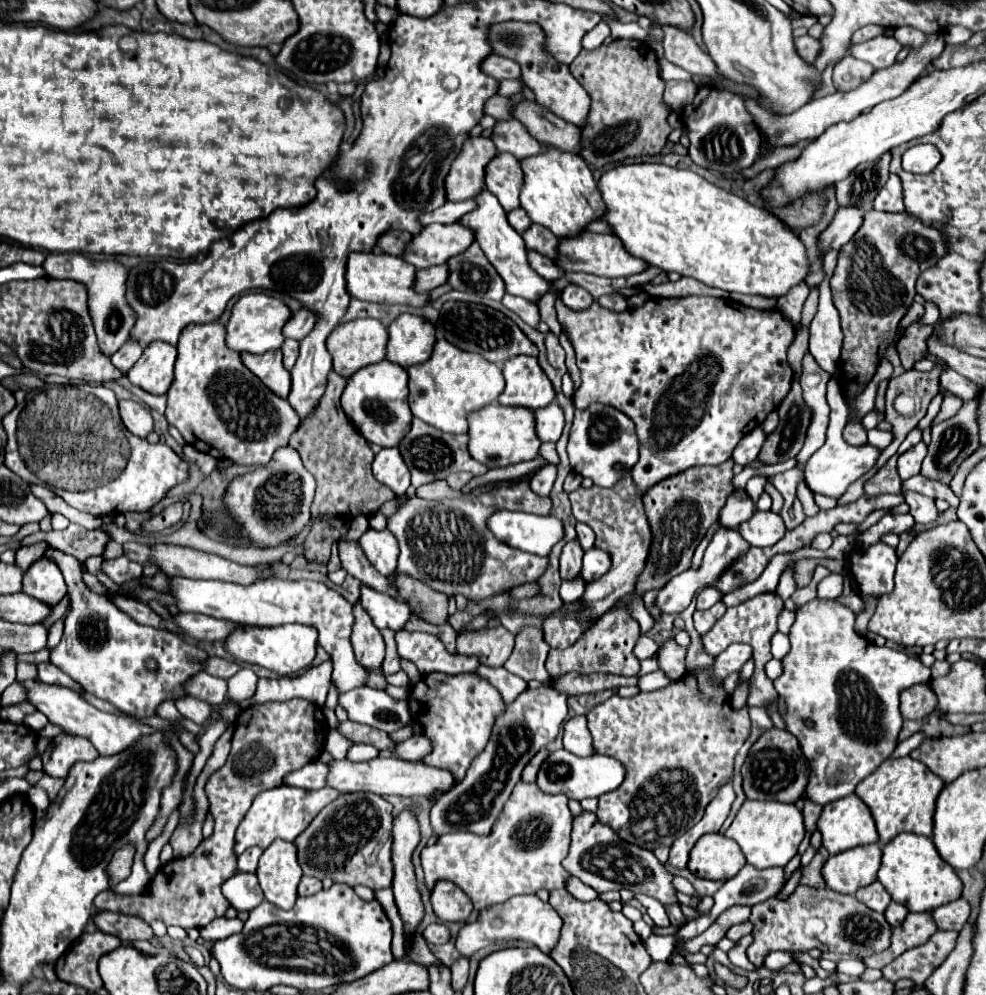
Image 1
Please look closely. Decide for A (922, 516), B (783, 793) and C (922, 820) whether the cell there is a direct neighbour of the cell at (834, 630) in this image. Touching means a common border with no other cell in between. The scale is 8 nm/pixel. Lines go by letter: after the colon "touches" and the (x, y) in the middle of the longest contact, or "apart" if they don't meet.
A: apart
B: touches (803, 755)
C: touches (871, 772)

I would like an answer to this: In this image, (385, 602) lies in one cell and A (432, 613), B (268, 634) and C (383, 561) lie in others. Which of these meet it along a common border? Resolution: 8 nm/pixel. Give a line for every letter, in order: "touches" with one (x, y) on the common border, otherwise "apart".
A: touches (406, 604)
B: apart
C: apart

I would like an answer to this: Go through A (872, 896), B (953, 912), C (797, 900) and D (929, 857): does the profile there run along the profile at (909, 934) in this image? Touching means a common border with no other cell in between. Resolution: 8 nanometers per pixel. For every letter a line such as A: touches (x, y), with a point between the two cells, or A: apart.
A: apart
B: touches (933, 920)
C: touches (884, 949)
D: touches (919, 912)

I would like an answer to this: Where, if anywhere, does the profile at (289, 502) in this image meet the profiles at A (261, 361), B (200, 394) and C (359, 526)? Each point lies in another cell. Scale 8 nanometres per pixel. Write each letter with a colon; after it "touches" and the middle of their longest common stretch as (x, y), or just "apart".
A: apart
B: touches (271, 458)
C: apart

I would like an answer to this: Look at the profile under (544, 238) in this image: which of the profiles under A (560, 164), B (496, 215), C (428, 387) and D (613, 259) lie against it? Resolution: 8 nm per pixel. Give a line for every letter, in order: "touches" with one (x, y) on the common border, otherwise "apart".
A: touches (547, 229)
B: touches (524, 242)
C: apart
D: touches (557, 250)

